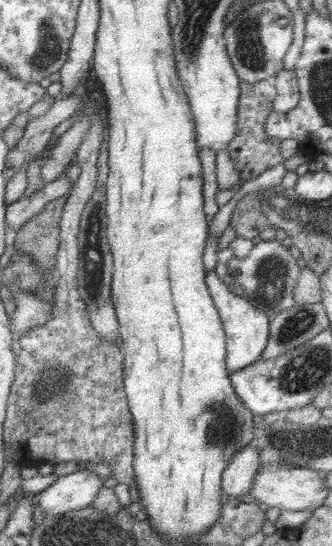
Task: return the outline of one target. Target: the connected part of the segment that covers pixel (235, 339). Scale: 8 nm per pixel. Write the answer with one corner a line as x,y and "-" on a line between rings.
217,270
209,271
208,284
215,298
215,303
222,314
225,329
228,335
228,368
231,374
243,371
255,365
263,359
264,353
268,350
271,341
271,326
273,321
258,306
252,303
250,298
240,294
239,290
232,290
227,282
224,281

